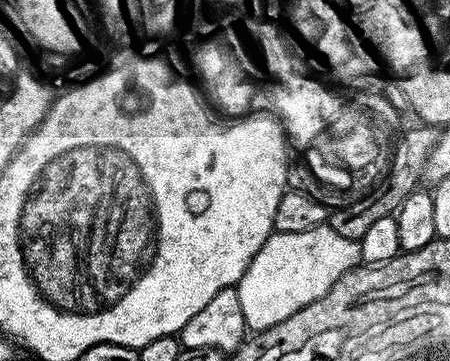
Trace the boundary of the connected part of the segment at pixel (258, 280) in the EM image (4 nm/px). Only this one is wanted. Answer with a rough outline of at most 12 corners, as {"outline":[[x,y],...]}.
{"outline":[[327,225],[276,231],[236,287],[259,333],[361,263]]}

